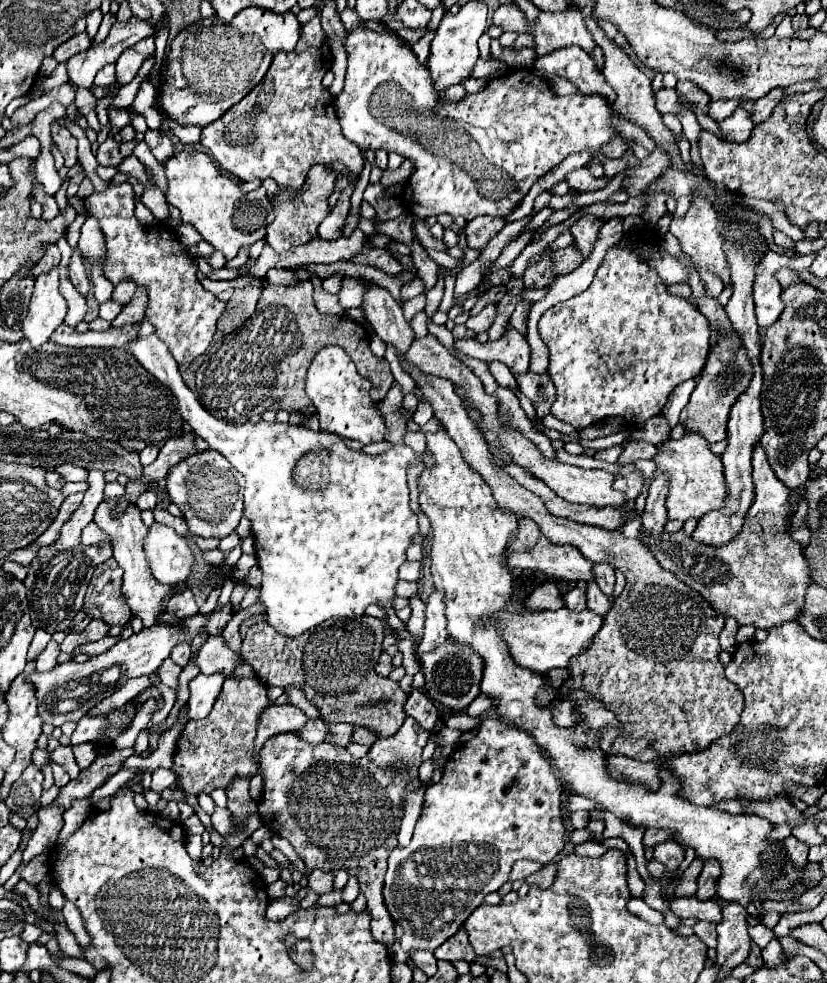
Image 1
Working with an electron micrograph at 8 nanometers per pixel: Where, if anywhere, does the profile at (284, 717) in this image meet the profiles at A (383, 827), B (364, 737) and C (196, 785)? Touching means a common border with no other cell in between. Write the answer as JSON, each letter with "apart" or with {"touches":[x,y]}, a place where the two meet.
{"A":{"touches":[266,740]},"B":"apart","C":{"touches":[256,734]}}

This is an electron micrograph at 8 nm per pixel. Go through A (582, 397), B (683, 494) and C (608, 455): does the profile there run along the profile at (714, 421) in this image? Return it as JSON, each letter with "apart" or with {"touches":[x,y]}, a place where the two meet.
{"A":{"touches":[704,365]},"B":{"touches":[700,435]},"C":"apart"}

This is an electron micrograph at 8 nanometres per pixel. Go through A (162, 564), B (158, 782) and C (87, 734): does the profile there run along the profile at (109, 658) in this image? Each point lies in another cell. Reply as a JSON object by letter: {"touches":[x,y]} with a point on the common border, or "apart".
{"A":"apart","B":"apart","C":{"touches":[82,717]}}

